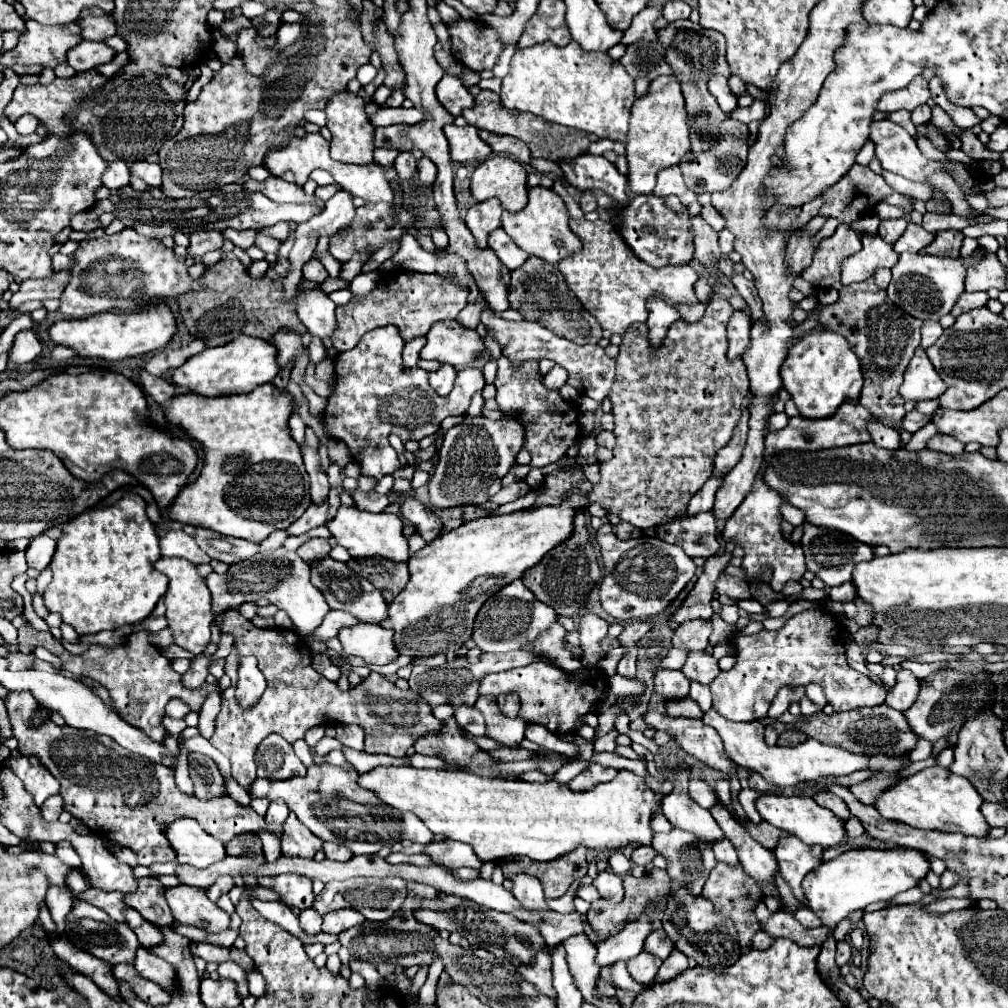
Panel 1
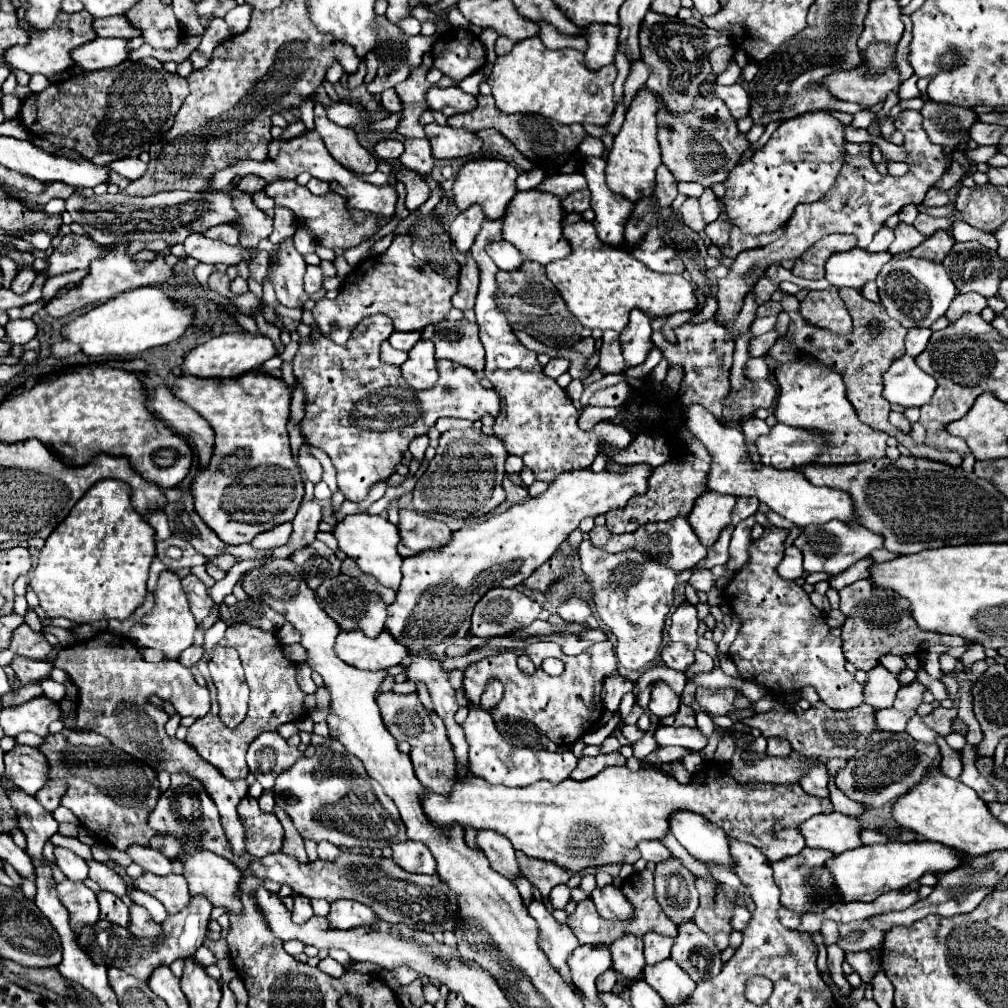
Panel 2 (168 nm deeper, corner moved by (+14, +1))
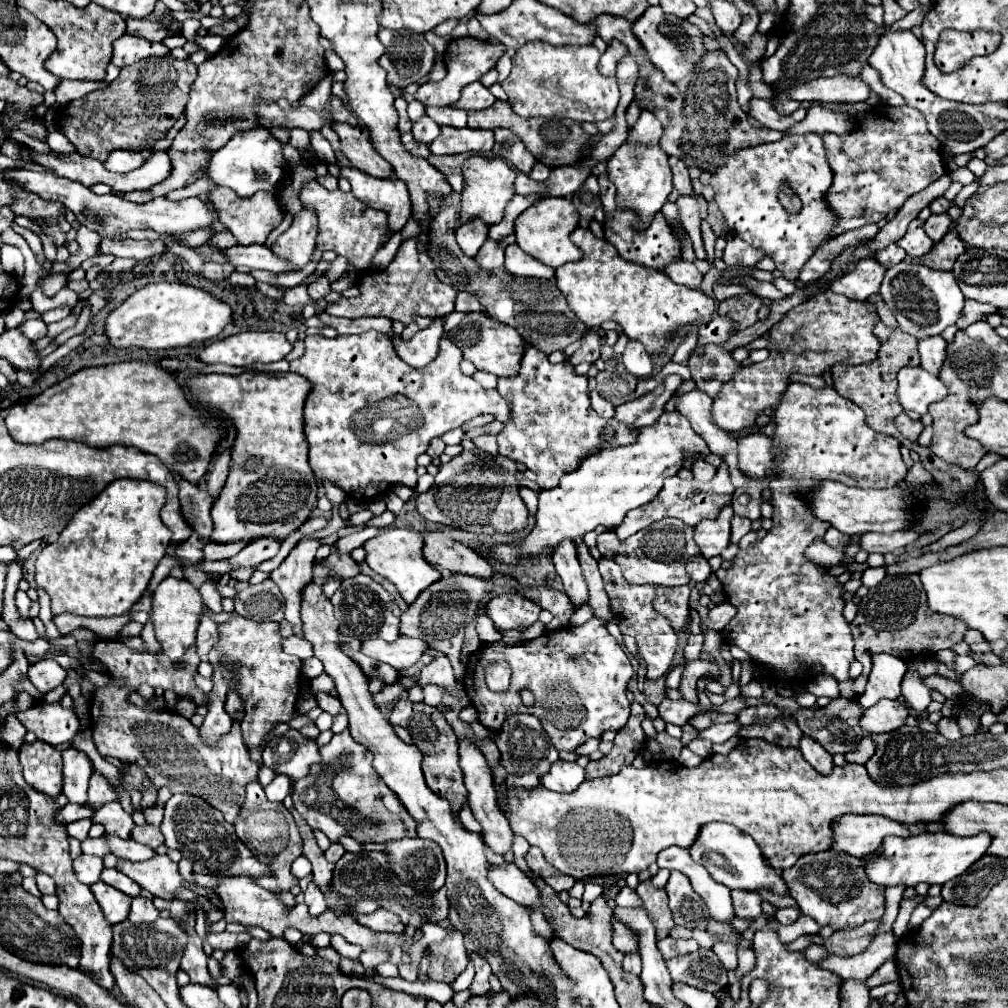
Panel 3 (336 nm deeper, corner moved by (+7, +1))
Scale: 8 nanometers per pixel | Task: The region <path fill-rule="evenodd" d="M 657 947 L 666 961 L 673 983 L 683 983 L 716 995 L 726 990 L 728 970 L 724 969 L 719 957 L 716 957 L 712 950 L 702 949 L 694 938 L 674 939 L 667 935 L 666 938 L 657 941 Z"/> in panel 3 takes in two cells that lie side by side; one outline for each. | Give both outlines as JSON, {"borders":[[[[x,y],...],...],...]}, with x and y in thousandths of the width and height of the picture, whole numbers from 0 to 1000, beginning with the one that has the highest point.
{"borders":[[[[664,928],[652,934],[652,939],[660,953],[665,950],[674,949],[674,947],[692,945],[696,941],[696,938],[688,931],[669,932],[665,931]]],[[[695,941],[692,945],[674,947],[661,952],[668,975],[688,978],[712,987],[722,978],[722,962],[706,942]]]]}

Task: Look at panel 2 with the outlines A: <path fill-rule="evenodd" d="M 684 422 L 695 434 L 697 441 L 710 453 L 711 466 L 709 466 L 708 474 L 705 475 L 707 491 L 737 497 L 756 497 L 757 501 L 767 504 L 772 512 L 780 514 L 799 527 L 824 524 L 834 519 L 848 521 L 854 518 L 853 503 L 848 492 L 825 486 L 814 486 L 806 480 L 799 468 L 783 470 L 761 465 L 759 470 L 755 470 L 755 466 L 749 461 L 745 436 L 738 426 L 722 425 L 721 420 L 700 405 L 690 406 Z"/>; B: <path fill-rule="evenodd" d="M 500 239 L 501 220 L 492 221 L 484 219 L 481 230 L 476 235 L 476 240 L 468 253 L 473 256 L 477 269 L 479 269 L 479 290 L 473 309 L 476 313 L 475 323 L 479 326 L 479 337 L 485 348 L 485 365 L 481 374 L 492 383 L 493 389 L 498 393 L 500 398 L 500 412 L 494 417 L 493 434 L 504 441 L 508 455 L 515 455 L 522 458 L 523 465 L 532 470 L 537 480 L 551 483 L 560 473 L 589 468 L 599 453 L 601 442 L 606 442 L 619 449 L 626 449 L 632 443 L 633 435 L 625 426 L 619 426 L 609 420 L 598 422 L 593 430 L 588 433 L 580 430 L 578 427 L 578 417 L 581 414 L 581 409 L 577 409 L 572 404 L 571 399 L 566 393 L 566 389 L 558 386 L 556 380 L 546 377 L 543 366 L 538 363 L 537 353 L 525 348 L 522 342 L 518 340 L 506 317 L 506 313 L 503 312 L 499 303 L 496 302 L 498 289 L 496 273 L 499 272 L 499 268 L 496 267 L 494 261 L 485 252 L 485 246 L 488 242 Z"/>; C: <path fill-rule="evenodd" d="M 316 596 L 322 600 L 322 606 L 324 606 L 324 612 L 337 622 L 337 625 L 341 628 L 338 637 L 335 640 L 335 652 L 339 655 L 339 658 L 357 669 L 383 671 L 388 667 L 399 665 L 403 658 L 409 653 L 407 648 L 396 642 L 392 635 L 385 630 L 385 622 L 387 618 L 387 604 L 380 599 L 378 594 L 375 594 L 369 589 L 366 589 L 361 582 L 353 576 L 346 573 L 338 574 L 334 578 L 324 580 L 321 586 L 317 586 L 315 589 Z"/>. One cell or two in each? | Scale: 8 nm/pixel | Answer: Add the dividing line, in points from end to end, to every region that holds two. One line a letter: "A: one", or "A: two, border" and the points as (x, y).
A: one
B: one
C: two, border (384, 629), (375, 636), (367, 635), (357, 627), (341, 630)

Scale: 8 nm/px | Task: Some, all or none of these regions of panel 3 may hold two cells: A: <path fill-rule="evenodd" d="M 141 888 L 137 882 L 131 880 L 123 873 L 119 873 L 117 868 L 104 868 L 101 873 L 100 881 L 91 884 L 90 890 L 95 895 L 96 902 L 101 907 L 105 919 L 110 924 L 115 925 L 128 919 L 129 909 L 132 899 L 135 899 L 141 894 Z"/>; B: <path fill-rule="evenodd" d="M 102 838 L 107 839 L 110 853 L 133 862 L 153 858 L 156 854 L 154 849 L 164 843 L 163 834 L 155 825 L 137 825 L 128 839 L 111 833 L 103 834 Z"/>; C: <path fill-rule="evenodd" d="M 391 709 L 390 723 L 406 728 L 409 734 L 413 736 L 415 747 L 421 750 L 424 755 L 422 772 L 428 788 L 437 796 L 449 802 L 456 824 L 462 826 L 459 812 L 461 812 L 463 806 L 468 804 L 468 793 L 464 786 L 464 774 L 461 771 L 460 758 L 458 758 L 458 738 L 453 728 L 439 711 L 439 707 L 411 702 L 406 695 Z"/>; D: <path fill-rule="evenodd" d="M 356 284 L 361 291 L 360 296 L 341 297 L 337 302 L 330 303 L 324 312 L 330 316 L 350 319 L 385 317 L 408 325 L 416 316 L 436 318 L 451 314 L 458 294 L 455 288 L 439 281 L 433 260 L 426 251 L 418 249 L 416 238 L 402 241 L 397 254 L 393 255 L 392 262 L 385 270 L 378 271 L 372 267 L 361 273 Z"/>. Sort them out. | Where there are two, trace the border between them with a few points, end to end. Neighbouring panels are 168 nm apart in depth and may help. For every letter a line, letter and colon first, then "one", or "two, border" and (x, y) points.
A: two, border (100, 881), (102, 880), (122, 891), (131, 899)
B: two, border (130, 838), (149, 845), (153, 849)
C: one
D: one

